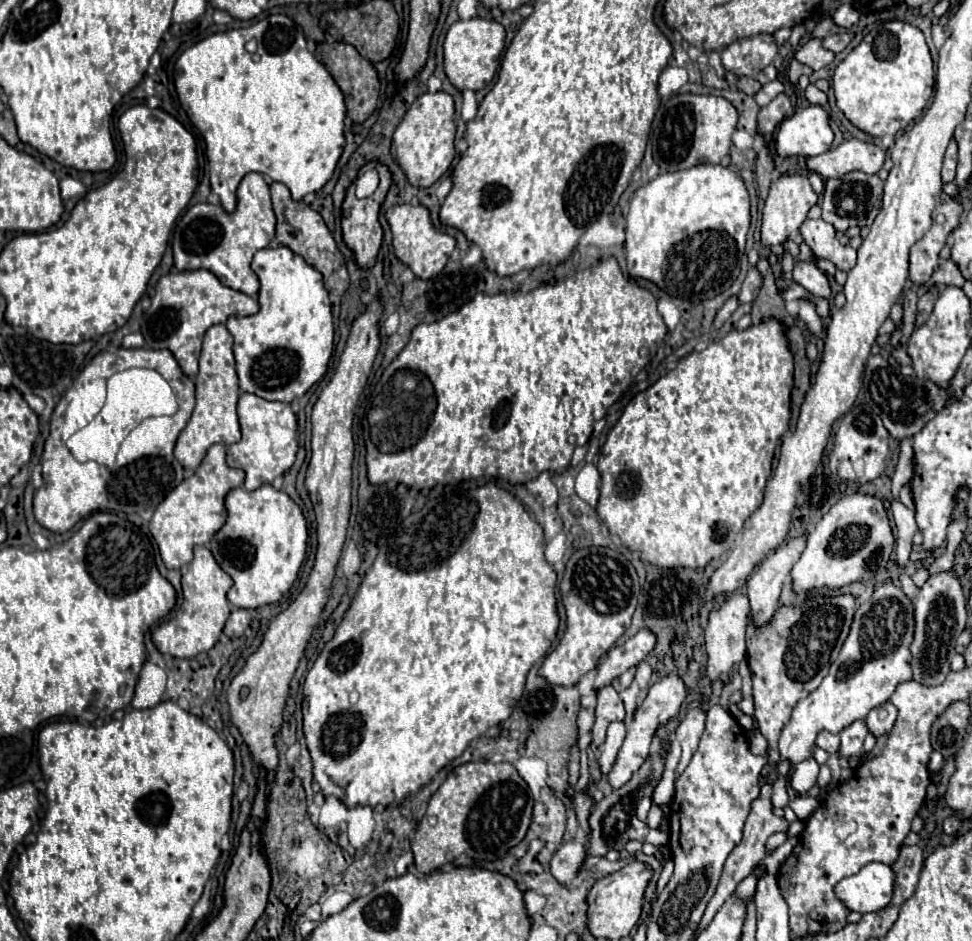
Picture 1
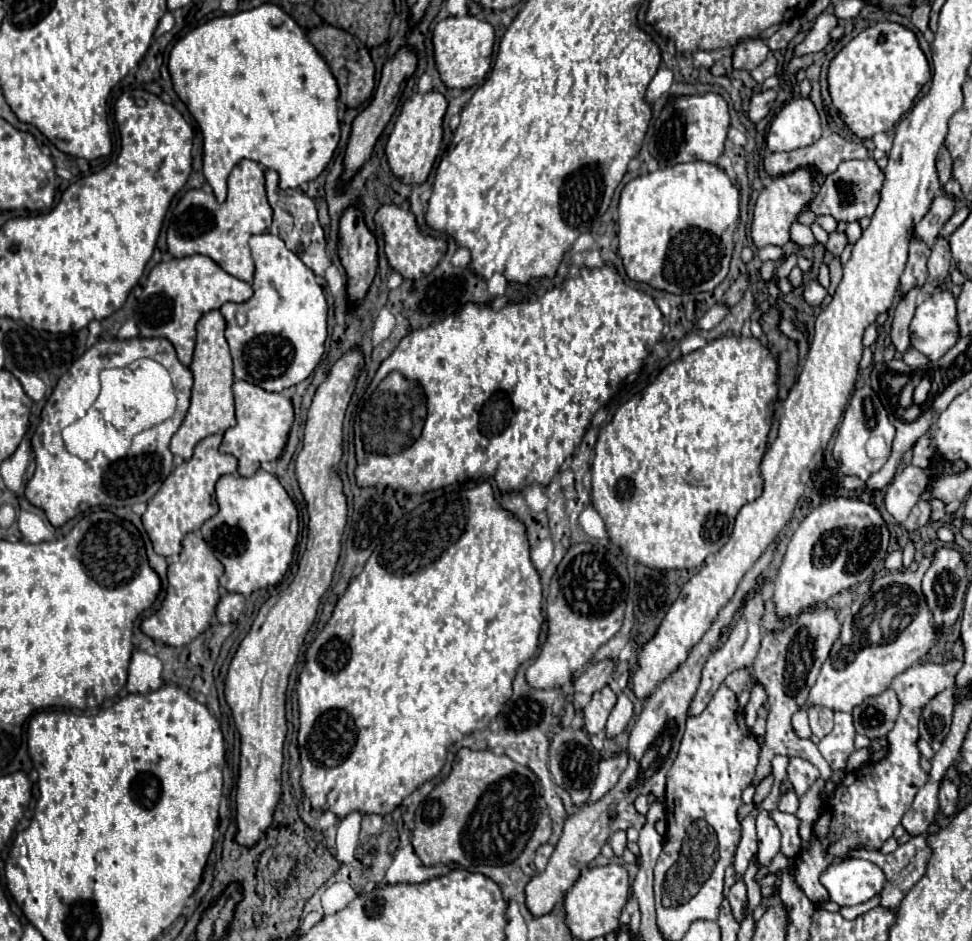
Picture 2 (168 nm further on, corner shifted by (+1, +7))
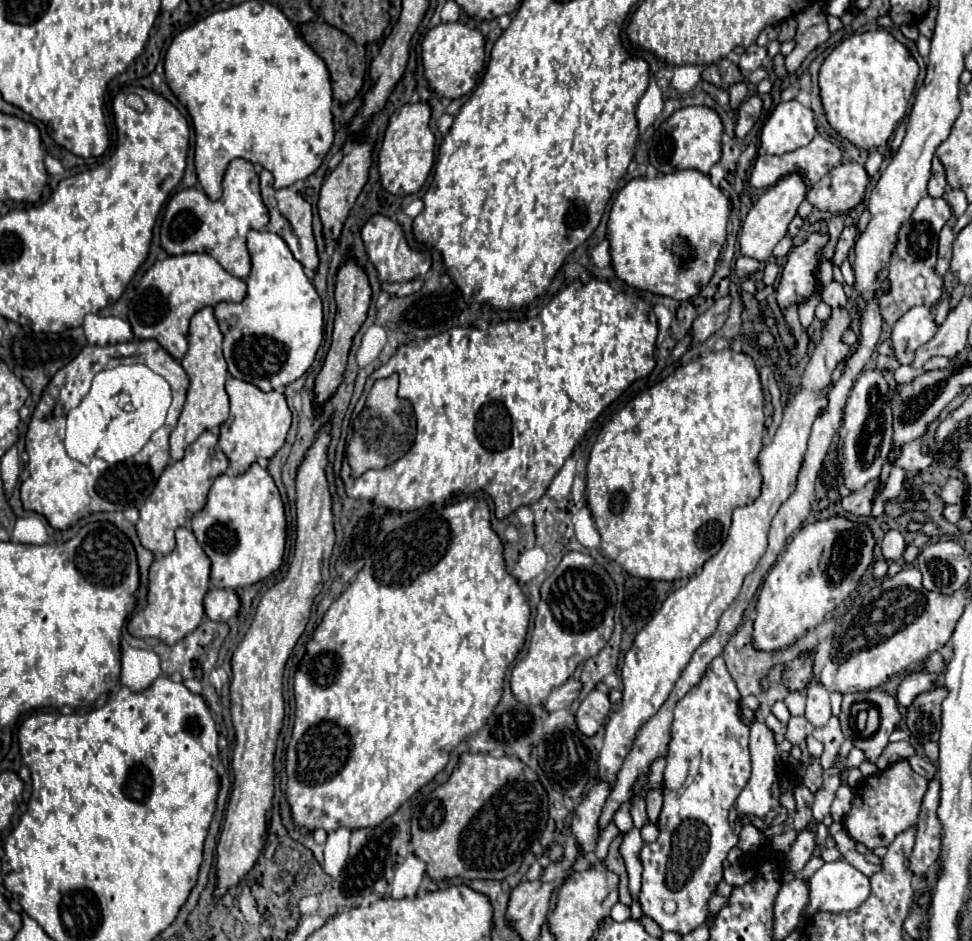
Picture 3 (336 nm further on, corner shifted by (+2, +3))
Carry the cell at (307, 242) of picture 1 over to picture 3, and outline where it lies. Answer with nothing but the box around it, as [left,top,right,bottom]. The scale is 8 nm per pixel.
[260,170,318,272]

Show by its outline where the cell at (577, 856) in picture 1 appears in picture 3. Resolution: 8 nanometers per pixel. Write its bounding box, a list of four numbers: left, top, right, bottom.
[526,856,550,880]

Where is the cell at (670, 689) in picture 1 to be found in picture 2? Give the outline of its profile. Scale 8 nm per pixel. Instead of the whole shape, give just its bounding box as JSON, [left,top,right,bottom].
[591,752,629,800]

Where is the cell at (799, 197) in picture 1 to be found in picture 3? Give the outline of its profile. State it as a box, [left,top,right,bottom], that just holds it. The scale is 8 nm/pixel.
[738,174,806,262]

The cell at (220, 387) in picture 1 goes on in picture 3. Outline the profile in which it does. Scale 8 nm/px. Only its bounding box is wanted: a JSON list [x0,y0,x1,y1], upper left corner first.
[170,306,230,460]

